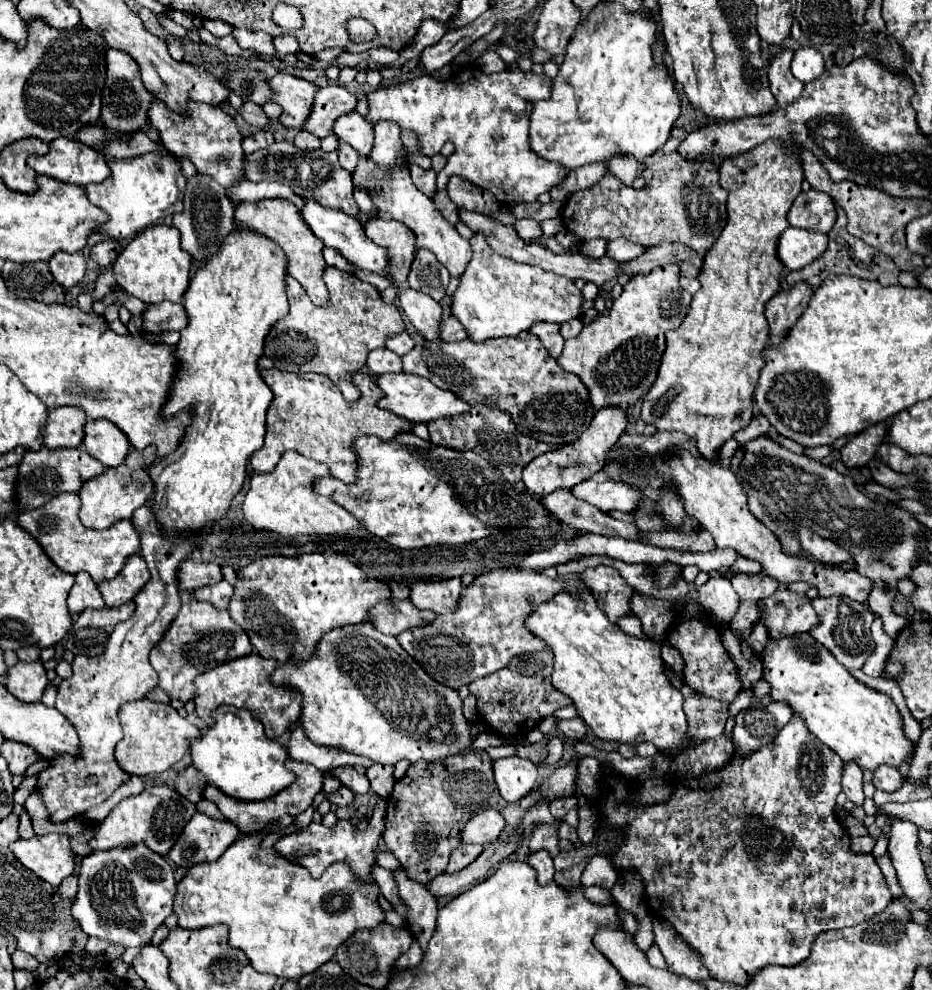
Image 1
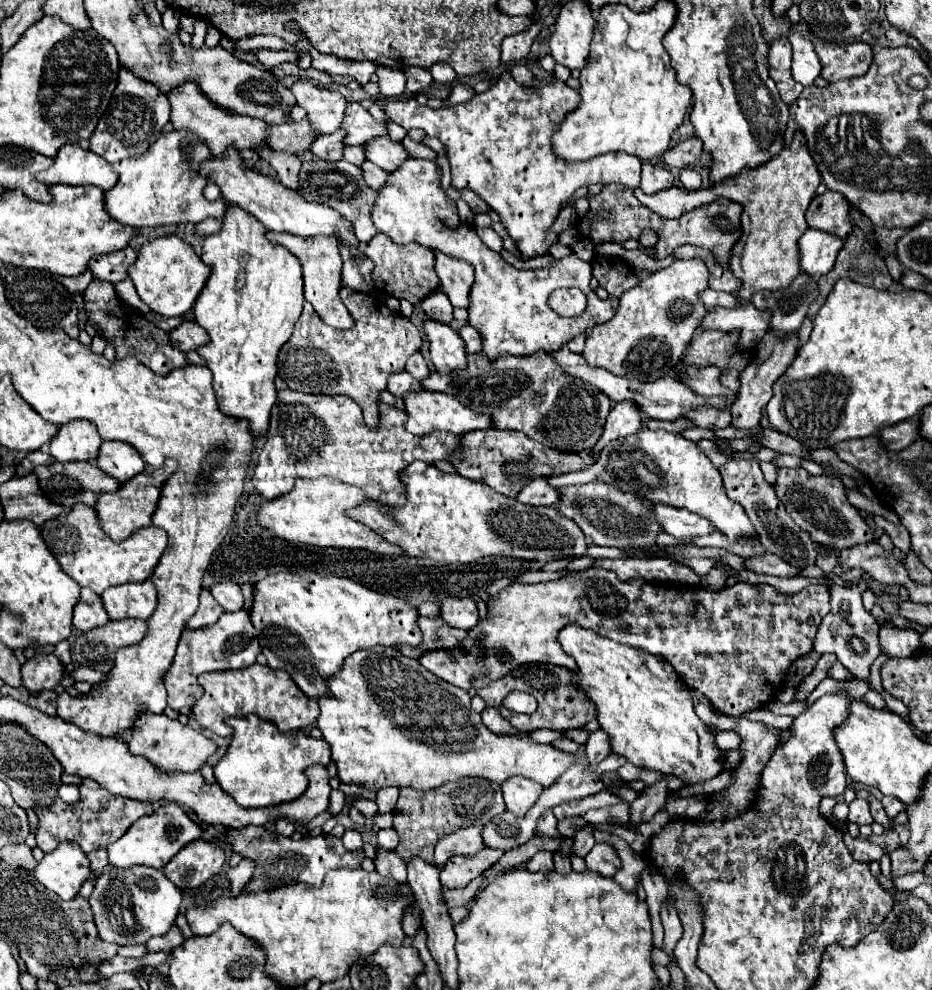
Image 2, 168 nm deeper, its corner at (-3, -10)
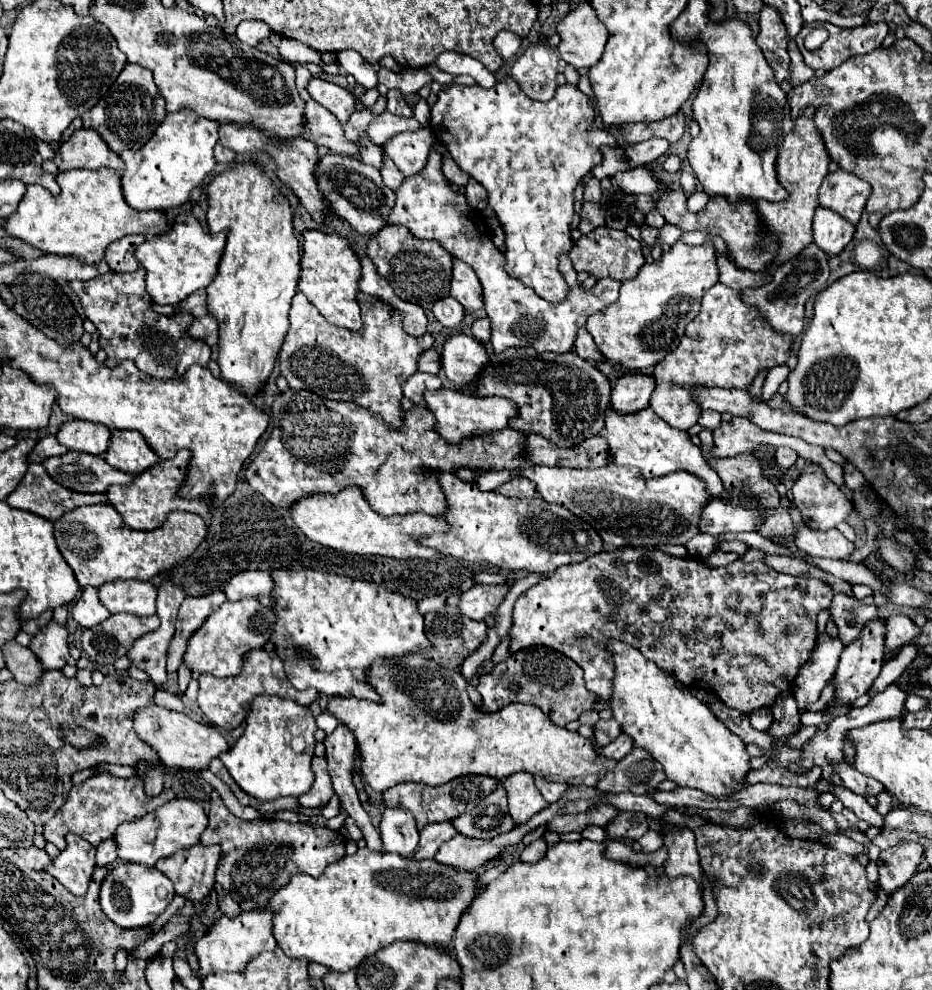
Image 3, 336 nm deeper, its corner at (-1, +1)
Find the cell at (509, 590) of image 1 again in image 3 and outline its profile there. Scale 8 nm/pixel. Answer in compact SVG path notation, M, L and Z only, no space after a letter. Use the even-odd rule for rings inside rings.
M625 547L625 549L617 549L615 555L611 551L603 551L603 553L597 553L593 557L587 557L581 563L563 565L563 567L557 569L557 573L551 573L549 577L541 579L537 585L533 585L525 593L521 593L519 599L515 601L515 607L513 607L513 625L511 625L511 631L509 631L509 639L511 639L509 651L515 653L515 651L521 651L525 647L545 645L549 649L557 649L559 653L565 653L567 657L571 657L585 671L587 689L597 693L601 699L607 701L609 695L611 695L613 661L611 661L609 653L605 651L605 643L607 643L607 639L619 639L619 641L631 643L633 647L641 649L641 653L647 659L655 661L661 669L673 673L683 685L709 689L725 705L749 715L751 711L757 711L761 707L771 707L781 691L791 691L791 685L793 685L793 679L795 679L799 667L809 659L809 655L815 647L815 641L817 641L817 615L819 615L821 609L825 609L831 603L831 597L833 597L833 589L825 581L777 573L775 569L765 565L763 561L743 563L741 559L737 559L737 561L729 563L727 567L707 567L705 563L701 563L697 559L671 557L671 555L667 555L659 549L645 549L645 547L643 549L631 549L631 547Z

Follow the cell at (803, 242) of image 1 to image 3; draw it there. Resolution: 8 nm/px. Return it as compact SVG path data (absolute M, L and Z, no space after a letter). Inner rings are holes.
M817 209L813 217L813 243L825 251L829 257L835 257L843 247L853 239L855 225L839 217L829 209Z

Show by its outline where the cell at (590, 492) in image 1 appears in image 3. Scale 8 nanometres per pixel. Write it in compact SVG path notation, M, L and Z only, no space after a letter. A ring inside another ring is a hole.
M713 497L701 513L701 531L709 535L721 535L727 531L755 531L761 515L757 509L731 505L727 499Z

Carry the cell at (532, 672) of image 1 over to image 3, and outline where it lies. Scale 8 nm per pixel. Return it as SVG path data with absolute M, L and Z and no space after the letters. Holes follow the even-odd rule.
M529 647L513 653L507 661L495 665L491 673L479 675L477 691L483 697L481 711L493 713L509 703L531 703L539 707L559 727L565 727L569 721L575 721L583 711L601 711L607 707L607 703L601 701L601 697L585 689L583 669L563 653L557 653L547 647ZM509 683L521 685L521 691L517 695L511 693L507 689Z

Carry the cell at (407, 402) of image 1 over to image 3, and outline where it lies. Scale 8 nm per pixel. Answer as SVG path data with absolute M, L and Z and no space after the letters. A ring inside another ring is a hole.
M441 387L435 391L427 389L423 393L423 399L427 409L435 415L437 433L441 433L441 437L445 437L445 441L449 443L459 443L463 437L477 435L483 431L505 429L509 425L509 419L517 415L517 405L505 397L473 397L473 395L465 395L465 393Z

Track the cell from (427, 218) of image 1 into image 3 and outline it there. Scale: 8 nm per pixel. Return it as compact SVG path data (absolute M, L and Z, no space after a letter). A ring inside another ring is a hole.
M453 259L453 271L451 271L451 297L457 299L467 311L475 311L483 307L481 297L481 283L477 281L477 275L469 265L463 261Z

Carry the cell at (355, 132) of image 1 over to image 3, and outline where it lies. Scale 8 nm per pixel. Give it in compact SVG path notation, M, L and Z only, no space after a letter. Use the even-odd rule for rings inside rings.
M425 127L415 133L397 133L397 137L391 137L385 145L381 145L381 149L383 155L389 157L399 171L409 177L425 167L433 139L435 135Z

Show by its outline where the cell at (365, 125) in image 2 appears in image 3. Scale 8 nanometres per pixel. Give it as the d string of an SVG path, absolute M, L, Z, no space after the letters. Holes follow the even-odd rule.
M383 111L369 123L369 137L373 139L373 143L381 145L399 131L419 131L419 129L421 125L415 119L397 117L397 115L391 115L389 111Z

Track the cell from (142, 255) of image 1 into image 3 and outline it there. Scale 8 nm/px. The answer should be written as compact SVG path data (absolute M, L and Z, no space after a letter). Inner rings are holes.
M181 213L175 217L175 223L167 233L139 245L135 257L139 265L147 271L145 283L151 299L159 305L177 305L187 295L205 289L217 273L217 265L225 247L225 237L225 231L211 235L191 213Z

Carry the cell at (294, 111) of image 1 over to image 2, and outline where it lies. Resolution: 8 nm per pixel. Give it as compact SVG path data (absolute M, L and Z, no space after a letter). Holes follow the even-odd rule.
M297 80L291 86L291 92L295 94L297 104L307 110L307 118L319 132L331 134L341 126L347 108L345 96L327 88L319 88L305 80Z

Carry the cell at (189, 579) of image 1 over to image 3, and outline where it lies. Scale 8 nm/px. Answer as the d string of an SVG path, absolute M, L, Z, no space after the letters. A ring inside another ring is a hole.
M245 571L231 577L225 585L225 595L229 601L239 601L243 597L259 597L269 595L273 589L273 579L267 571Z

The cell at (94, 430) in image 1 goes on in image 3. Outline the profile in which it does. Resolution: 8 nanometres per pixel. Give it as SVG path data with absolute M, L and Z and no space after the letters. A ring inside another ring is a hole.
M113 431L109 449L103 457L109 465L129 475L137 475L159 461L137 431Z

